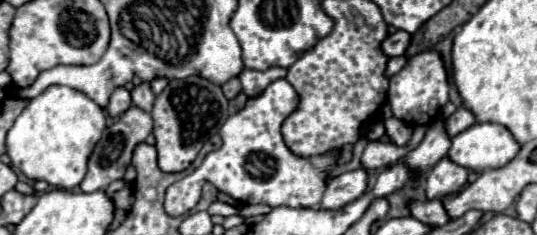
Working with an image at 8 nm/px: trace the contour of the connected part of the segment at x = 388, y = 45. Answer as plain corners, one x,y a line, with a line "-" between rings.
398,30
394,34
390,34
384,42
382,42
382,50
388,56
402,56
406,52
406,48
410,46
410,34
404,30

